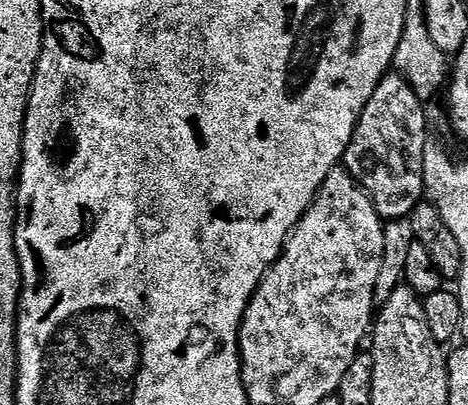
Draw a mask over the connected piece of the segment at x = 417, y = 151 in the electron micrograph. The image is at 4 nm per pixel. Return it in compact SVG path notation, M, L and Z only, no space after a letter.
M388 72L377 84L369 104L357 120L351 143L343 153L342 169L348 170L356 184L367 193L367 199L384 220L410 219L424 201L423 157L429 144L427 114L406 79Z

